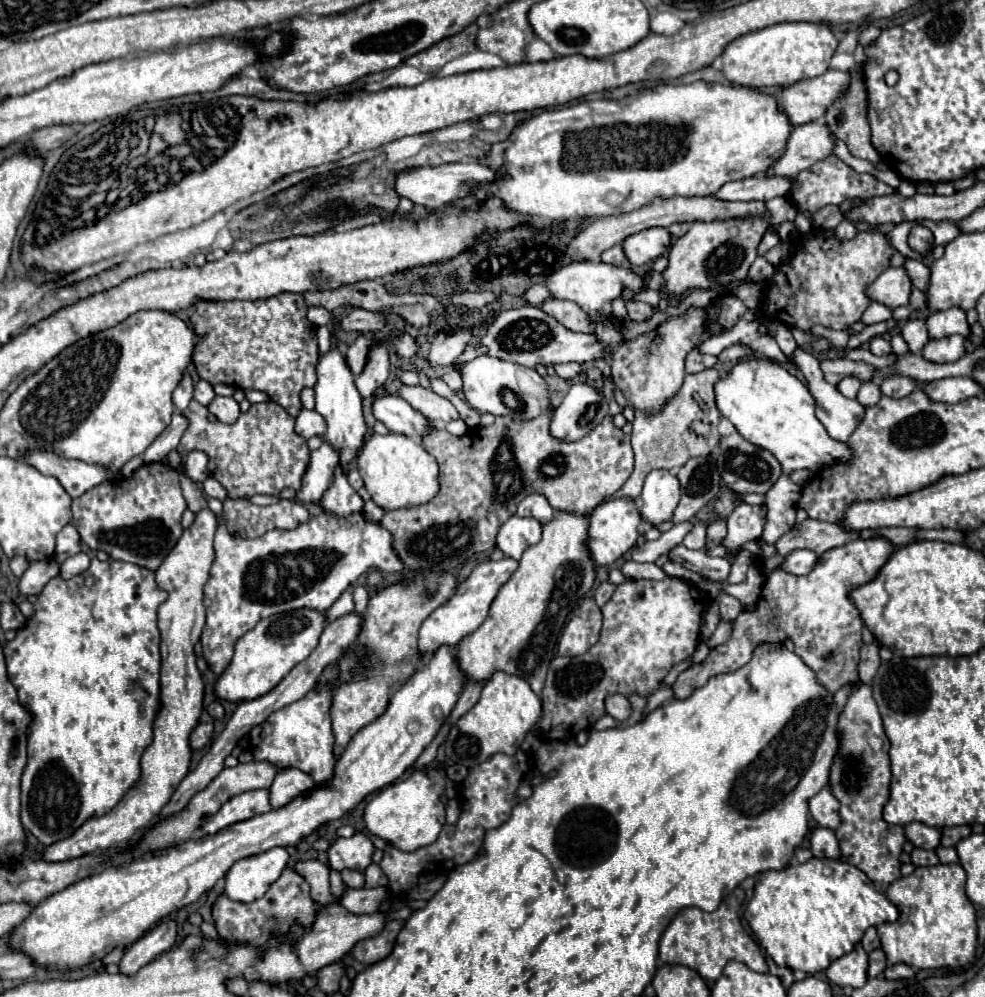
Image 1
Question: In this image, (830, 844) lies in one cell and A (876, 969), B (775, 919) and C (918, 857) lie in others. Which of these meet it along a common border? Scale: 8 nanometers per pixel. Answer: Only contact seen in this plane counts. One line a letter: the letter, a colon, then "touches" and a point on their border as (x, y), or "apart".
A: apart
B: touches (826, 858)
C: apart

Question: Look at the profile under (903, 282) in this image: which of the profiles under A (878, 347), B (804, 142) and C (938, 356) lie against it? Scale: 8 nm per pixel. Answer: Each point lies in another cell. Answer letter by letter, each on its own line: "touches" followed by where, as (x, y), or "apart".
A: apart
B: apart
C: apart

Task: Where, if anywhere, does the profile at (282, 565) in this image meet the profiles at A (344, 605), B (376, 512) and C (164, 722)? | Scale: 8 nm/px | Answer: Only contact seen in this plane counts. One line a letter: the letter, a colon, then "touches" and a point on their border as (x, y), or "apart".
A: touches (337, 598)
B: touches (367, 518)
C: touches (207, 580)

